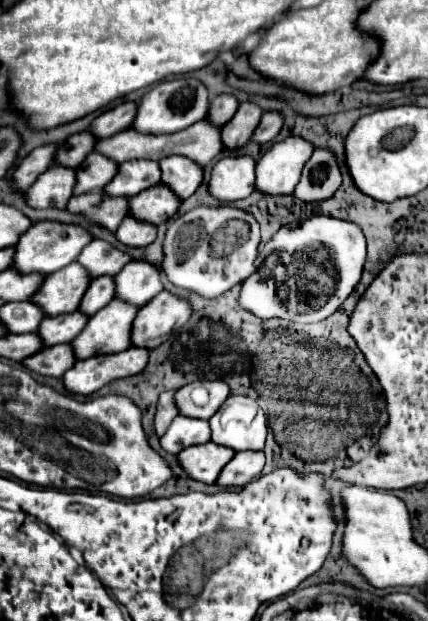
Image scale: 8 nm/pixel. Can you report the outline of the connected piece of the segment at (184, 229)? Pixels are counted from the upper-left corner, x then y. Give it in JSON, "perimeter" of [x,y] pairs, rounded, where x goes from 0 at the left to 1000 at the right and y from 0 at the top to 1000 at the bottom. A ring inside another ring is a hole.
{"perimeter":[[[512,332],[512,335],[456,335],[414,354],[404,354],[390,367],[386,386],[381,386],[381,422],[376,435],[390,441],[395,454],[423,467],[456,470],[470,480],[507,480],[521,470],[540,467],[549,457],[563,457],[582,441],[596,438],[596,415],[600,415],[600,396],[605,396],[605,361],[596,361],[596,351],[568,338],[554,338],[544,332]],[[530,354],[572,354],[582,361],[582,386],[558,396],[540,412],[526,415],[493,415],[488,409],[488,386],[493,377],[521,364]]]}

